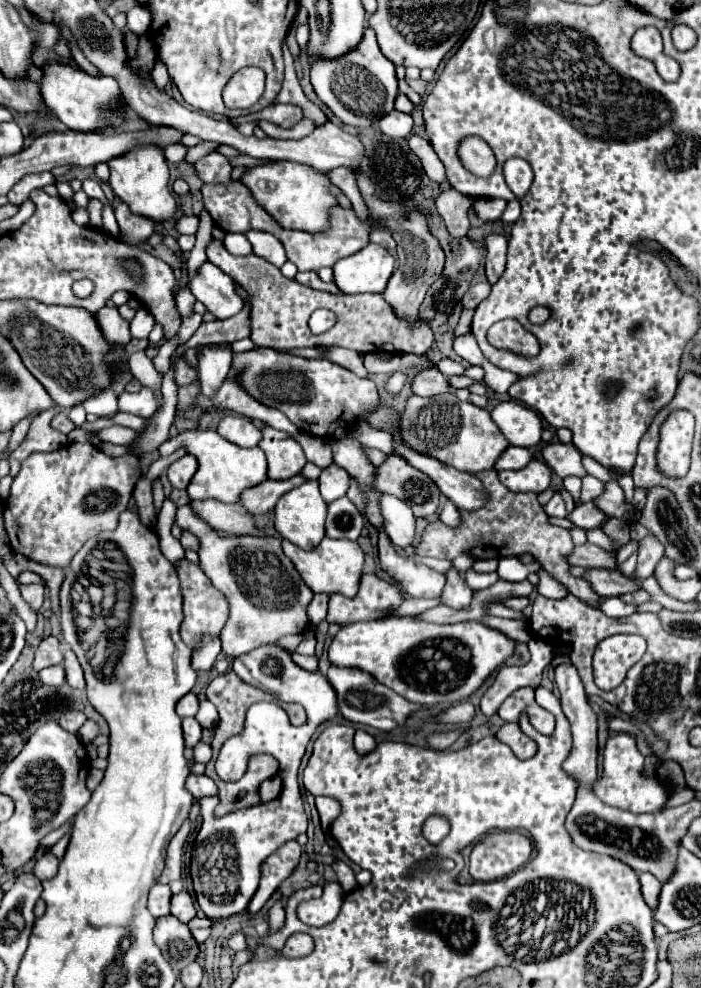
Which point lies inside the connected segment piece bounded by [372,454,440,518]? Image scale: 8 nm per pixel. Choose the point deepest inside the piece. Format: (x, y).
(395, 476)

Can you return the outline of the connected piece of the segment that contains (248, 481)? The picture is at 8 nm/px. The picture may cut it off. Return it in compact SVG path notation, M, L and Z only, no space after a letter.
M188 430L180 432L178 436L166 440L160 444L158 451L162 457L166 457L178 450L178 446L186 446L188 454L194 454L198 458L198 472L194 474L188 494L190 500L218 500L224 504L240 502L240 494L246 488L258 486L268 478L266 474L266 456L260 448L240 448L226 438L222 438L216 430Z

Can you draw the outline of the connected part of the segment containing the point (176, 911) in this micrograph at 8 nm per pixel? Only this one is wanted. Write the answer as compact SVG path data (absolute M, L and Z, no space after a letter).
M190 892L172 896L172 916L176 916L180 922L190 922L196 916L196 904Z

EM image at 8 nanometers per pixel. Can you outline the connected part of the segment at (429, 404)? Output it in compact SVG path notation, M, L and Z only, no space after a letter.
M444 394L440 398L408 398L400 426L408 446L470 474L492 470L500 454L510 446L488 410L478 408L472 402L460 402L454 394Z

